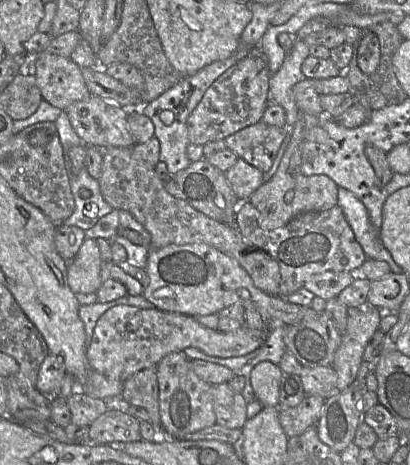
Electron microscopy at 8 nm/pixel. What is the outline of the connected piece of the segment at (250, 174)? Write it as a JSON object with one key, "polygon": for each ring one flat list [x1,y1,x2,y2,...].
{"polygon":[[243,159,225,172,235,196,245,202,264,183,263,172]]}

